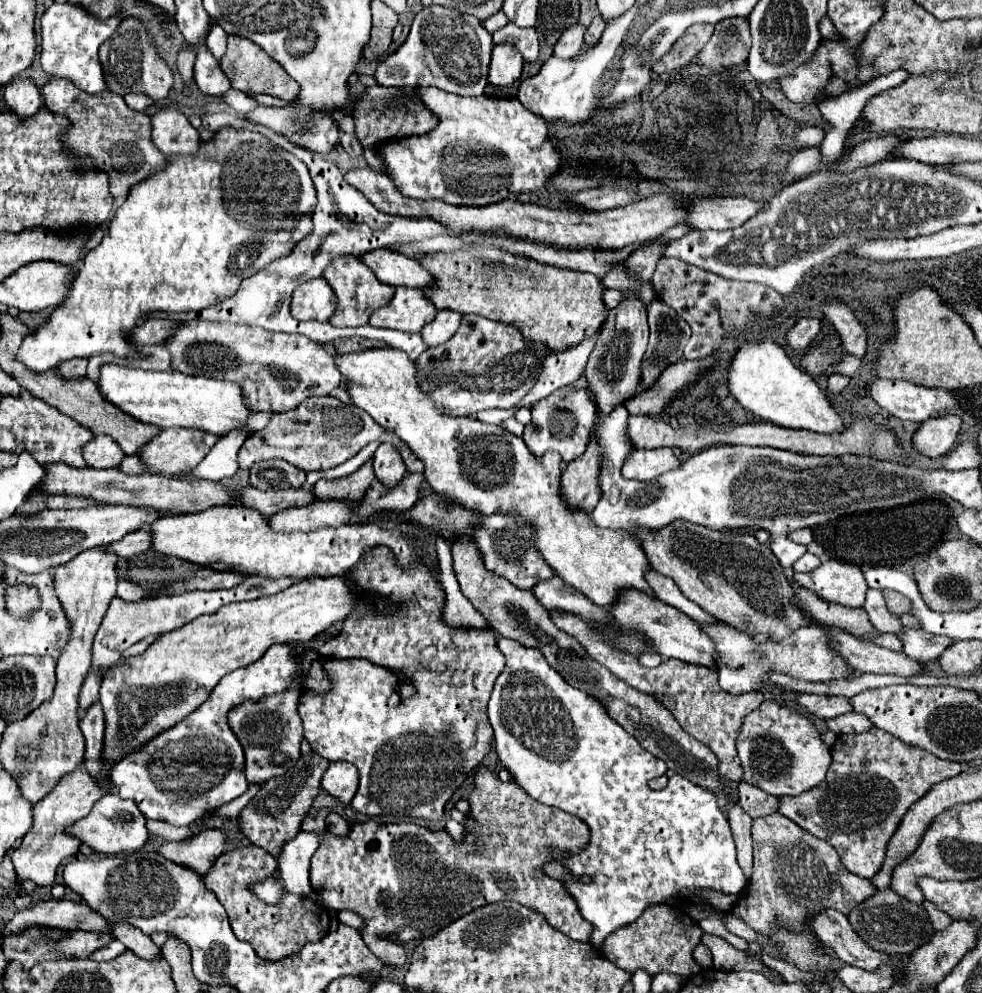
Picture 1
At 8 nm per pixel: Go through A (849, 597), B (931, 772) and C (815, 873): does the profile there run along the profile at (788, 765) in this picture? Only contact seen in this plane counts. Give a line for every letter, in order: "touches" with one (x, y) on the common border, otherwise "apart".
A: apart
B: touches (816, 784)
C: apart

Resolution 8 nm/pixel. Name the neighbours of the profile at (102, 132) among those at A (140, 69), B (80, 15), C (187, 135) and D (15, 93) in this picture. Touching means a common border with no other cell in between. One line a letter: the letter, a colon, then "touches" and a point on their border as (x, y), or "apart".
A: touches (115, 93)
B: touches (77, 86)
C: touches (152, 140)
D: touches (42, 96)

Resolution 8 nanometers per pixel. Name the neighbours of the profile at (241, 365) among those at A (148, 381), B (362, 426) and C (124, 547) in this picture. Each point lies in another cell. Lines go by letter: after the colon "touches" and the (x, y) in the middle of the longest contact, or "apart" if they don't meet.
A: touches (219, 379)
B: touches (302, 402)
C: apart

